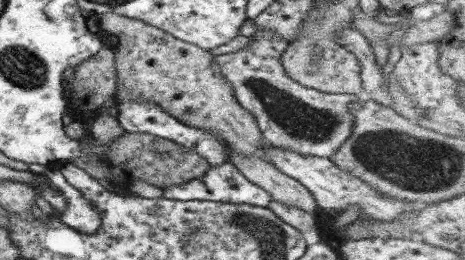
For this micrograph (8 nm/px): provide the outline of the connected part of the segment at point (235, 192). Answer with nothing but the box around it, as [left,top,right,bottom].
[163,161,271,208]

